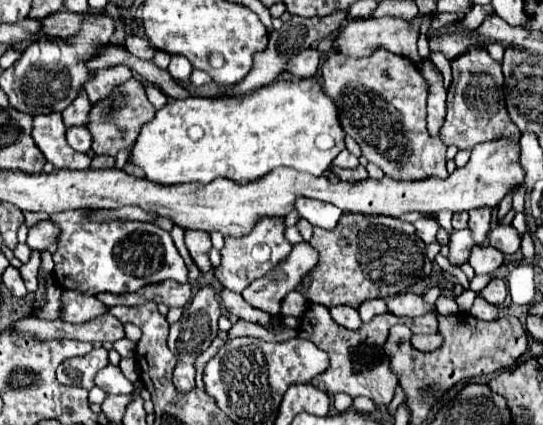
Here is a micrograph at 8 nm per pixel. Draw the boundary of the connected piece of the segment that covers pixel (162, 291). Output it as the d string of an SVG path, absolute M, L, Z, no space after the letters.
M166 281L150 287L142 287L142 291L130 295L114 295L114 293L98 293L96 295L108 309L114 305L142 305L146 301L166 303L168 307L184 307L190 301L190 285Z

